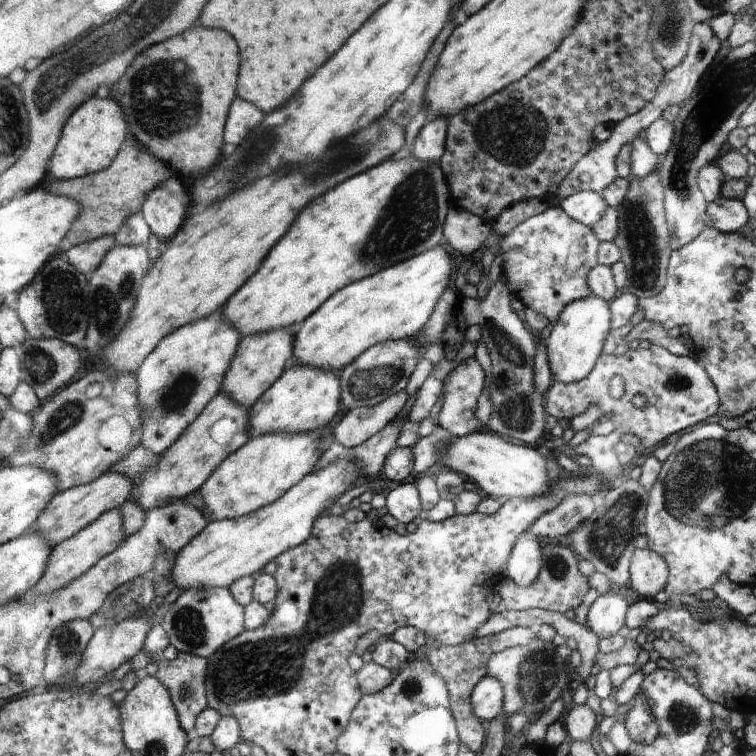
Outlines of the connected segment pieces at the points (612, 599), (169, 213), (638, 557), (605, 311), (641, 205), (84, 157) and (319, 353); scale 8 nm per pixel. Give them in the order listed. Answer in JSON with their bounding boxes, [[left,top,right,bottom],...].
[[587,592,628,638],[140,174,188,238],[629,547,670,600],[545,293,612,384],[613,170,672,298],[50,100,126,180],[289,244,450,374]]

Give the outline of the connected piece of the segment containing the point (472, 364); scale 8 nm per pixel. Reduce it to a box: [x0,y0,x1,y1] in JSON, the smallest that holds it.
[438,357,486,436]

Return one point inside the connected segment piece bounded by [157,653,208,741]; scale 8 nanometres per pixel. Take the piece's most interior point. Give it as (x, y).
(184, 676)

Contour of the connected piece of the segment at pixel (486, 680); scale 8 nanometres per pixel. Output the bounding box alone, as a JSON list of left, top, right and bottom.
[470,676,504,721]

